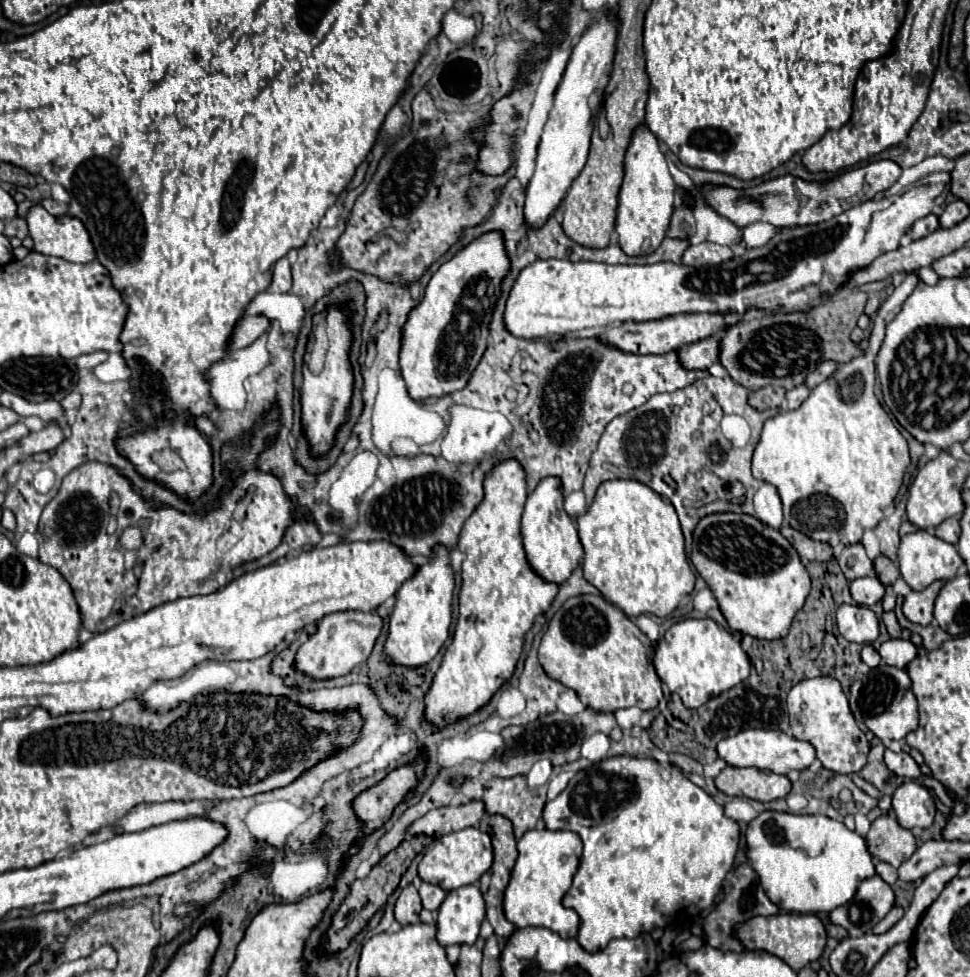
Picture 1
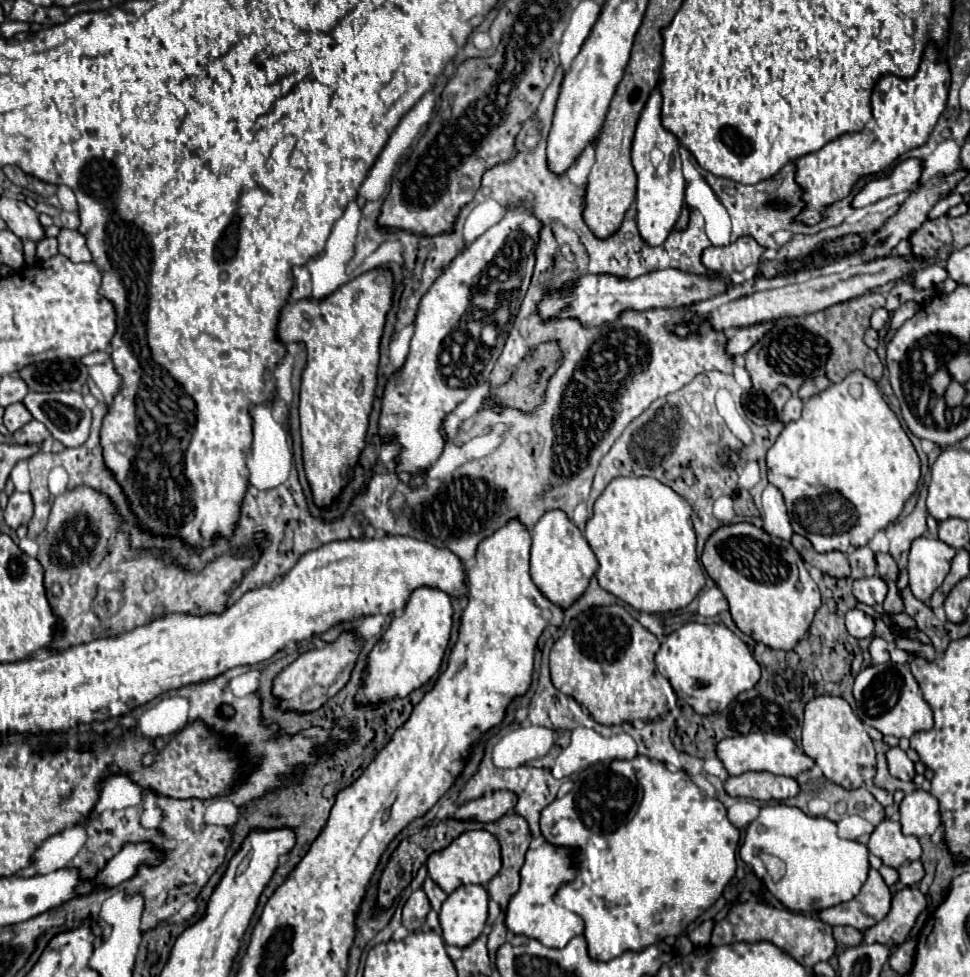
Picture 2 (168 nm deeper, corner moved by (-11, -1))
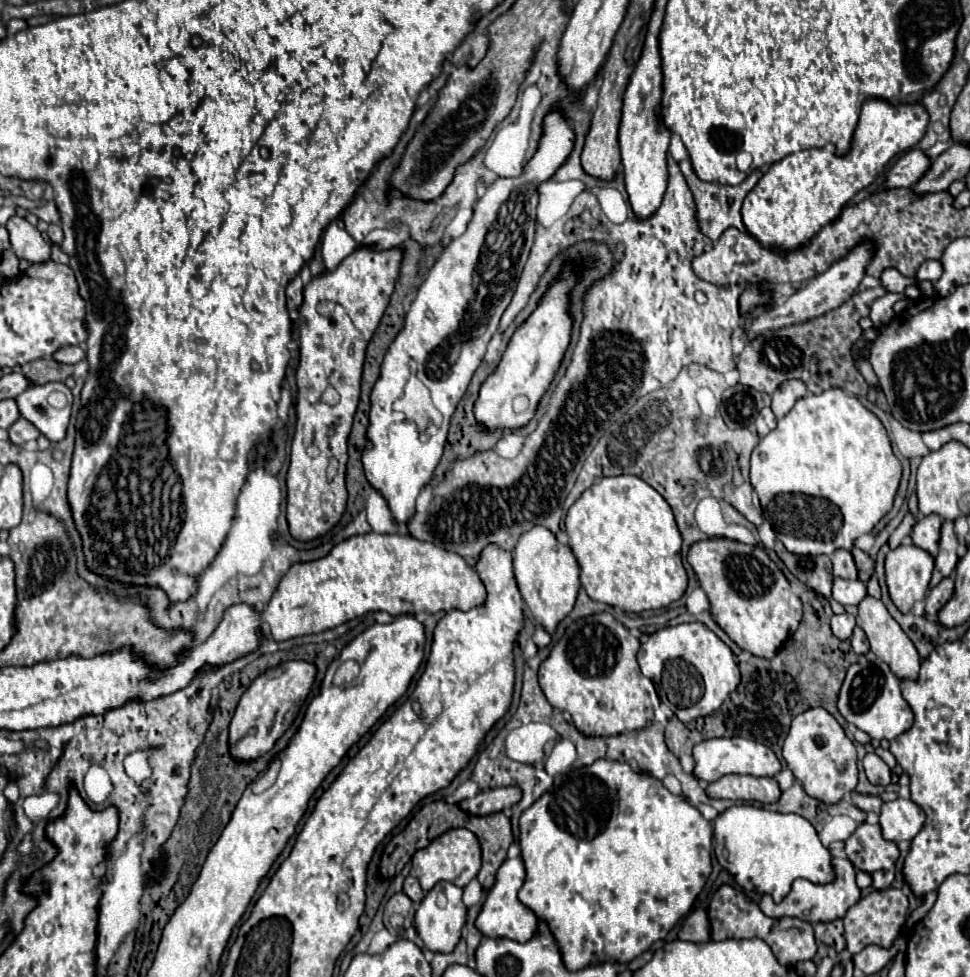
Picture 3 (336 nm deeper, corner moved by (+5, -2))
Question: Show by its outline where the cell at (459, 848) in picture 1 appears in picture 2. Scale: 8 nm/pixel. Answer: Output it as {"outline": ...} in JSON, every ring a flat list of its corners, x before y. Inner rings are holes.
{"outline":[[470,830,460,834,448,848,434,852,428,856,428,874,430,878,448,894,452,894,456,888,466,884,488,884,500,870,502,858,500,858,500,844,498,840,486,832,486,830]]}

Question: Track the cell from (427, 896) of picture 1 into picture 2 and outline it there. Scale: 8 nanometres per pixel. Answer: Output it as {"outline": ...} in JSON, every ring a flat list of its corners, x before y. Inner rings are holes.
{"outline":[[426,878,426,882,424,882,424,892,426,892,426,896,428,896,428,900,430,900,430,904,432,904,432,908,436,910,436,912,440,912,440,906,444,904,444,900,448,898,448,894,440,888,440,886,436,886,434,882,432,882,432,878]]}

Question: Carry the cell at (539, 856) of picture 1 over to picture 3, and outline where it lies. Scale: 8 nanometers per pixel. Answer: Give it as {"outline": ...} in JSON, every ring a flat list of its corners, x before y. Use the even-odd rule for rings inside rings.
{"outline":[[520,857,516,859,508,859,500,865,500,869,496,871,496,883,490,887,488,895,486,895,486,901,476,917,476,929,484,935,484,937,506,937,506,939,512,939,516,943,526,943,528,939,532,939,532,935,536,933,536,915,524,907,520,901,518,901,518,889,522,887,524,883,524,877,526,877,526,869,524,869,524,863]]}

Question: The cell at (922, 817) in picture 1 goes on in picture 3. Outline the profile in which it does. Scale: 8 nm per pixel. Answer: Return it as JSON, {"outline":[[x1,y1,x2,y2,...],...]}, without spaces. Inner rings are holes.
{"outline":[[896,799,882,805,880,827,888,841,912,841,924,825,924,811,910,799]]}

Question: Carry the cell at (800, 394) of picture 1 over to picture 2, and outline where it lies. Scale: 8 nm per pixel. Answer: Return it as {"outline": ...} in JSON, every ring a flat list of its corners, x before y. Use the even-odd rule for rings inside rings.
{"outline":[[792,394,792,398,786,402,786,406,784,406,784,414,782,414,782,422,786,424,786,422,790,422,790,420,798,420,800,418,800,414,802,414,802,398,800,396,796,396,796,394]]}

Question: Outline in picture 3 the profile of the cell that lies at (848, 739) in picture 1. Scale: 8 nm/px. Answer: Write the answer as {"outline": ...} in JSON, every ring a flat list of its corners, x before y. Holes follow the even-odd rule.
{"outline":[[822,707,808,709,806,713,794,717,782,747,782,755,792,775,802,783,804,791,826,805,838,803,846,793,856,789,856,747,846,737,838,721]]}

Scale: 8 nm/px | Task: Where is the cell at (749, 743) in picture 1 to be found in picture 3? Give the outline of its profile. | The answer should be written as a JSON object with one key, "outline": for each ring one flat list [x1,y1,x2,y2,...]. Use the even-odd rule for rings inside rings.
{"outline":[[730,737,730,739,708,739,694,747,694,777,704,779,708,783,728,775,728,773,740,773,740,775,756,775,756,777,774,777,780,771,780,761,772,753,772,749,750,741,742,737]]}

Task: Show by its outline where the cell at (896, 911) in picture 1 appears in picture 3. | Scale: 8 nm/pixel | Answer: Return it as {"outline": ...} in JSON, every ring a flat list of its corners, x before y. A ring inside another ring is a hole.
{"outline":[[884,889,868,893,856,905,852,905,844,915,848,951,856,955,868,945,880,945,886,949,892,947,906,921,906,913,908,913,908,897,900,889]]}

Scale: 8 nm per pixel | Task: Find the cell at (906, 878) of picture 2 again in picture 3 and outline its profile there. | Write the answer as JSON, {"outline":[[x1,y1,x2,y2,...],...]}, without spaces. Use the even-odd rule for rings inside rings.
{"outline":[[876,871,876,873,872,873,872,887,874,889,888,889,892,881,894,881,892,871]]}

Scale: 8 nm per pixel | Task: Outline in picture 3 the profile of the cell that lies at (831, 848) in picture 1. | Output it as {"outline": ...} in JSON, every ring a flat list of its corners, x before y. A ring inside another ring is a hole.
{"outline":[[732,805,712,821,712,827,718,863,748,893,768,893,780,903,798,877,812,883,830,883,834,879,830,851,822,847,810,821,800,815,784,815,754,805]]}

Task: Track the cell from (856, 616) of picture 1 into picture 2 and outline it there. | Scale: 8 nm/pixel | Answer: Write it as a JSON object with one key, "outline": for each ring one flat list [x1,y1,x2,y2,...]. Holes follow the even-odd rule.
{"outline":[[852,608,846,614,846,628,854,638,870,638,874,636,874,620,858,608]]}

